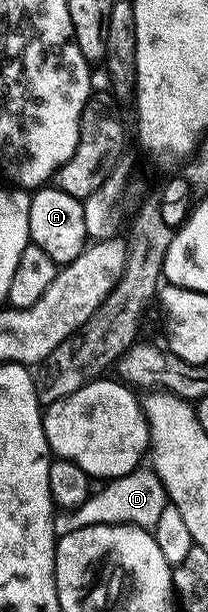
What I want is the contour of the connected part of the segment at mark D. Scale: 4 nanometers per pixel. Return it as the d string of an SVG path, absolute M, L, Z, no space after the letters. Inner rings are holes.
M137 468L129 474L107 481L102 489L93 491L80 507L61 509L54 515L54 532L57 537L70 534L84 526L108 524L132 524L138 528L153 530L168 506L166 488L153 469Z

